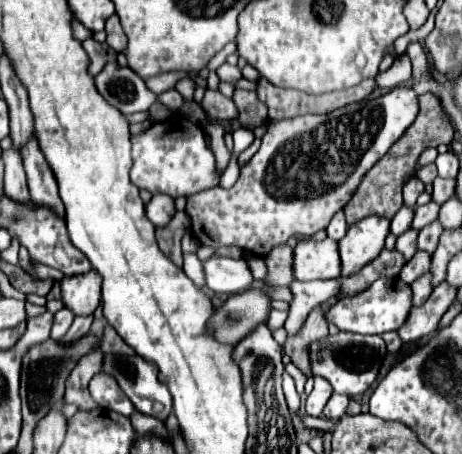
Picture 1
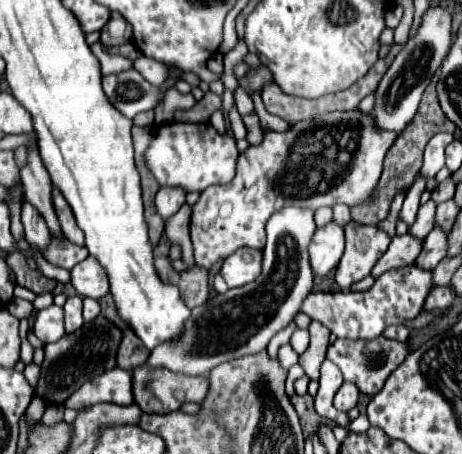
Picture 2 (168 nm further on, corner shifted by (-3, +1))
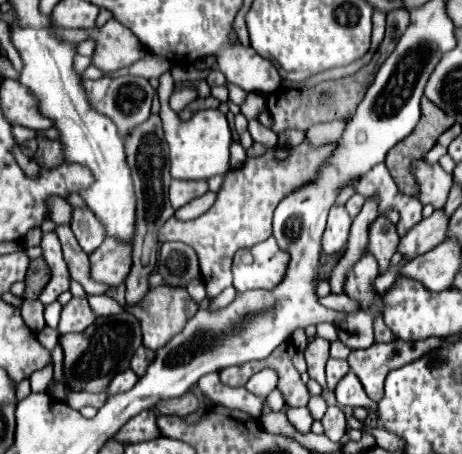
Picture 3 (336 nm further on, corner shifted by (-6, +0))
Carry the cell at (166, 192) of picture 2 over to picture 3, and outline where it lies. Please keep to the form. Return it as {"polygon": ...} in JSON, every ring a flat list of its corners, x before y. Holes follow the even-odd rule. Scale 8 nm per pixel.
{"polygon":[[172,181,170,185,170,203,174,209,180,209,188,201,204,195,208,191,206,181]]}

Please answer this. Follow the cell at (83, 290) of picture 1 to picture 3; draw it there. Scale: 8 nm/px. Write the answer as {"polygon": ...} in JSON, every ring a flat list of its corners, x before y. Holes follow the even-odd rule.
{"polygon":[[114,239,104,241,90,255,90,275,96,283,104,283,110,289,116,289,124,283,132,265,132,247,116,243]]}

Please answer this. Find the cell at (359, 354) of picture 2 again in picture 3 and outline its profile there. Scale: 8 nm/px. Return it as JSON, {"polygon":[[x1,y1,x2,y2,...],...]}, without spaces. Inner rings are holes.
{"polygon":[[428,337,428,339,420,339,420,341,402,341,402,339,396,339,392,343,374,343,372,347,368,349,362,349,362,351,352,351,348,355,348,365,350,365,350,371,354,371,354,375,360,379,360,383,364,385,364,391,368,393,368,397,372,401,380,401,382,395,384,395,384,379,386,375,392,371,392,369,398,369,406,363,412,363,416,359,420,359,424,353,440,347,440,339,438,337]]}

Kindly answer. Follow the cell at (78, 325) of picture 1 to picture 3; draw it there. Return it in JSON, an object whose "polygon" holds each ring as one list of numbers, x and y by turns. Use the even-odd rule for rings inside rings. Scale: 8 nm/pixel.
{"polygon":[[90,295,88,297,88,303,90,303,90,307,92,307,92,311,94,311,94,315,114,315,114,313,120,313,120,311,124,311,112,297,108,297,108,295]]}

